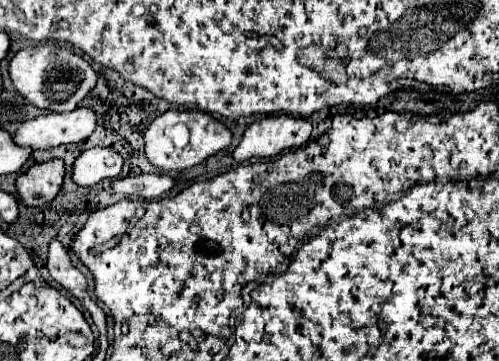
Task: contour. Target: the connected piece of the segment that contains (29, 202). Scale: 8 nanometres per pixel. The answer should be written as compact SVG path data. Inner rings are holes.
M54 158L42 164L30 166L16 180L18 196L26 206L42 206L52 202L64 182L64 160Z

